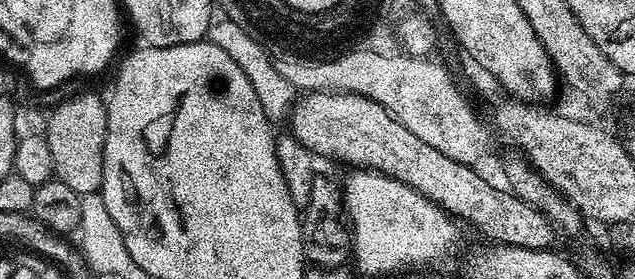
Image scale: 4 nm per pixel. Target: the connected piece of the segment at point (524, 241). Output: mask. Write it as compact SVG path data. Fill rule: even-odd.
M309 92L300 95L289 109L289 121L291 120L290 135L303 143L308 150L315 153L316 157L328 156L331 160L340 160L343 164L351 164L352 169L379 172L382 176L393 178L397 182L405 182L413 190L434 201L439 208L446 209L449 216L464 220L472 224L477 231L489 239L495 240L496 245L512 244L518 248L545 248L550 249L557 235L557 229L551 220L541 210L529 206L521 197L506 187L494 188L481 173L472 165L459 164L453 158L445 158L441 150L433 150L417 134L405 130L397 118L389 114L377 102L373 102L364 96L349 94L348 92Z

